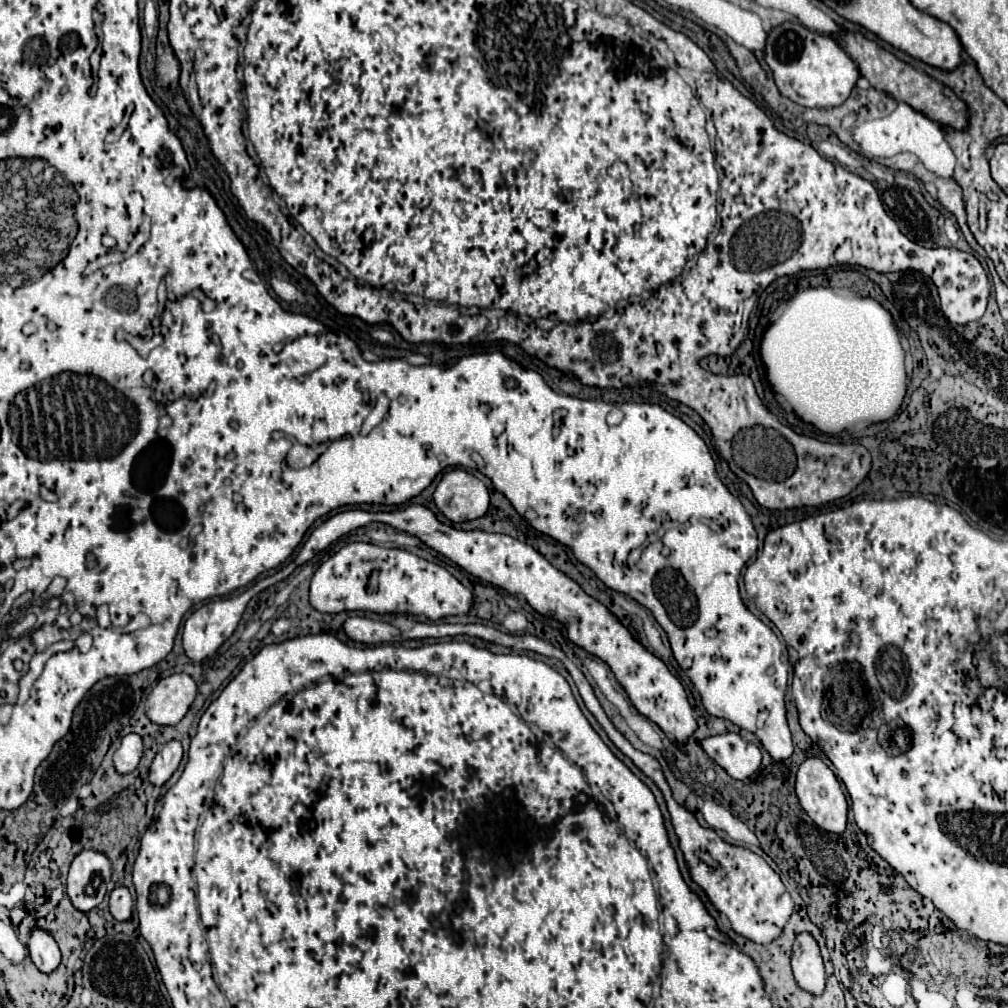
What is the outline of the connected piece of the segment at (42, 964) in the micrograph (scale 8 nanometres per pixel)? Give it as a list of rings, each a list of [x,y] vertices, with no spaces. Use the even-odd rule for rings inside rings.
[[[40,927],[32,929],[32,933],[30,933],[28,953],[40,971],[54,971],[54,967],[58,967],[58,963],[60,963],[58,943],[54,941],[54,937],[48,931],[44,931]]]

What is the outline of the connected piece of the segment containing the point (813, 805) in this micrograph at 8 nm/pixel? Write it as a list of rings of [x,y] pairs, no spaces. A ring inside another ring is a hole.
[[[806,759],[796,775],[796,793],[802,803],[802,809],[810,815],[810,819],[822,827],[828,833],[842,833],[846,829],[846,815],[848,815],[848,803],[842,793],[842,787],[836,779],[836,775],[828,769],[828,765],[822,759]]]

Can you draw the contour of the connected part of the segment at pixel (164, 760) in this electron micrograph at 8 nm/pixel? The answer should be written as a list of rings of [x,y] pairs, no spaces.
[[[168,741],[158,753],[156,753],[156,757],[154,757],[154,761],[152,761],[152,767],[150,767],[150,781],[154,783],[154,785],[164,785],[170,777],[172,777],[172,773],[178,769],[178,765],[180,765],[180,761],[182,761],[182,745],[180,745],[180,741]]]

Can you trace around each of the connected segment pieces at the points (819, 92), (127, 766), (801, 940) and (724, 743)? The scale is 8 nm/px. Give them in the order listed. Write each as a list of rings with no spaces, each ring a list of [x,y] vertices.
[[[782,23],[768,33],[764,59],[774,71],[774,81],[782,95],[804,107],[838,107],[856,85],[860,71],[848,53],[830,37],[814,33],[800,23]]]
[[[130,733],[122,739],[120,747],[114,753],[114,767],[118,773],[130,773],[136,769],[142,757],[142,737],[138,733]]]
[[[800,933],[794,941],[792,949],[792,971],[798,985],[812,995],[820,995],[824,991],[824,963],[820,955],[820,947],[810,933]]]
[[[738,733],[708,737],[702,739],[700,745],[734,779],[748,779],[754,771],[758,771],[762,761],[760,749],[754,743],[744,741]]]

